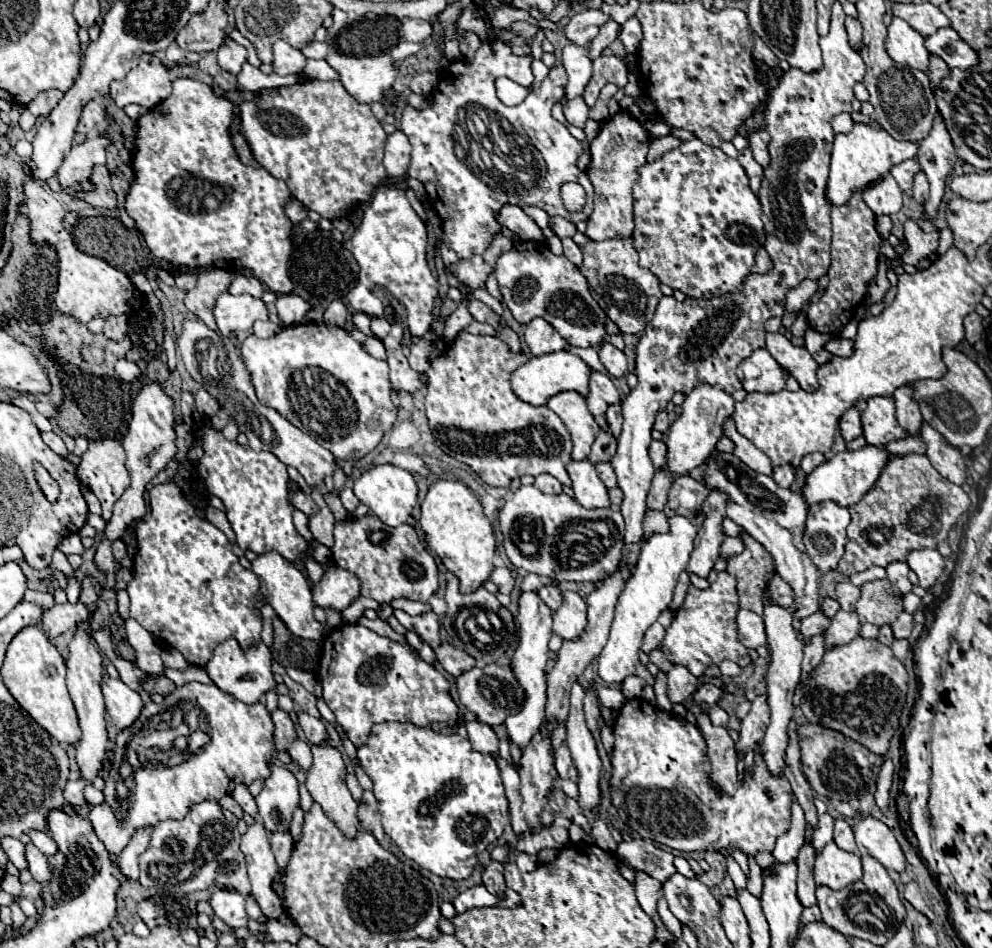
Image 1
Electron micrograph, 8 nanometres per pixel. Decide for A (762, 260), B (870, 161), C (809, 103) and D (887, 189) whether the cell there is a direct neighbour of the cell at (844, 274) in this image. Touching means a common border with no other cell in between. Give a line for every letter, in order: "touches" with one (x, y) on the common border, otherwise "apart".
A: apart
B: touches (847, 199)
C: touches (831, 221)
D: touches (866, 203)

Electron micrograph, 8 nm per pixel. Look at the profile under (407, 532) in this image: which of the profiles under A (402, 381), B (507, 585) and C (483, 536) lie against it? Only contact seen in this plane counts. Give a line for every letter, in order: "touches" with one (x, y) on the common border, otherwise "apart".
A: apart
B: apart
C: touches (427, 548)

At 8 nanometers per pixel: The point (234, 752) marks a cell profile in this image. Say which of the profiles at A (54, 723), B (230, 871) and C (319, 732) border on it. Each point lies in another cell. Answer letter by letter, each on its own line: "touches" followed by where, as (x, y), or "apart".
A: apart
B: touches (186, 814)
C: apart

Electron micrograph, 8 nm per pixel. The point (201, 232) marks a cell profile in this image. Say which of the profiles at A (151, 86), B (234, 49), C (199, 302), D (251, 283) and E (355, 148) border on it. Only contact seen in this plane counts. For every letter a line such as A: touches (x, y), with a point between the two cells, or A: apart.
A: touches (165, 99)
B: apart
C: touches (216, 267)
D: touches (258, 279)
E: touches (278, 179)

